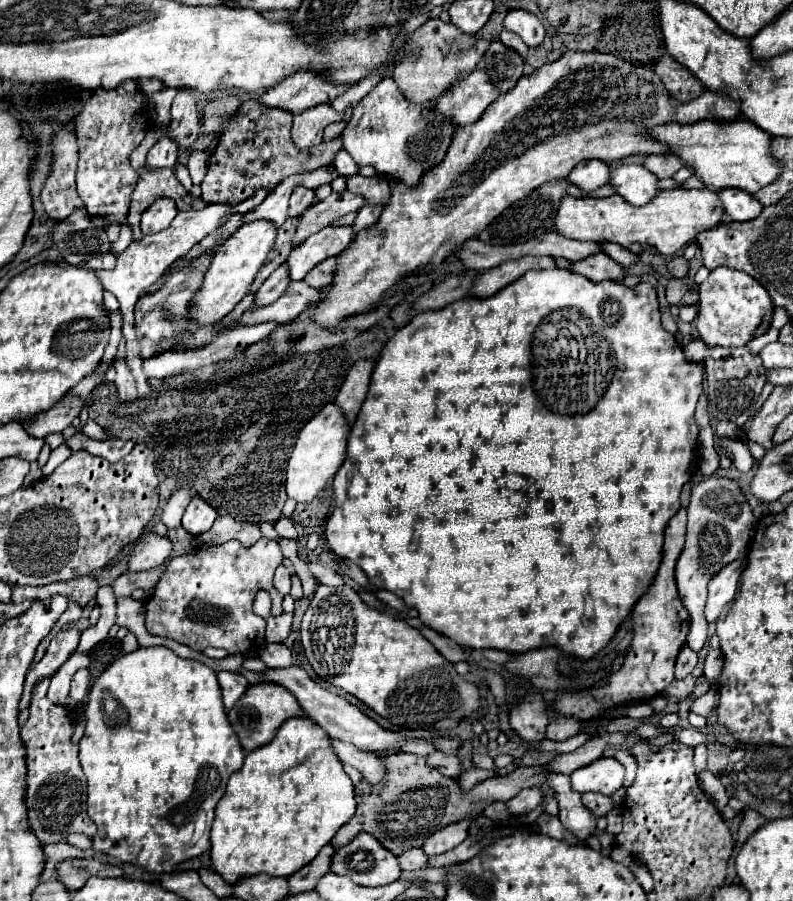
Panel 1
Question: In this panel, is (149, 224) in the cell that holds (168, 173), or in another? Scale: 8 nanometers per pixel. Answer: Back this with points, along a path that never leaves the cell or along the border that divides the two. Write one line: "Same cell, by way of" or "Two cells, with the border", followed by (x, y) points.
Two cells, with the border (143, 235), (139, 229), (139, 219), (142, 212), (150, 204), (153, 204), (160, 198), (171, 198), (176, 203), (179, 211)

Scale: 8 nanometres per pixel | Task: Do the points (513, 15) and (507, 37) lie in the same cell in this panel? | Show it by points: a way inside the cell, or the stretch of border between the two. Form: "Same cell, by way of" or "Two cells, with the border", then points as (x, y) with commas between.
Two cells, with the border (504, 29), (509, 30), (514, 34), (517, 34), (524, 41), (524, 44), (526, 44), (526, 46), (529, 49)

